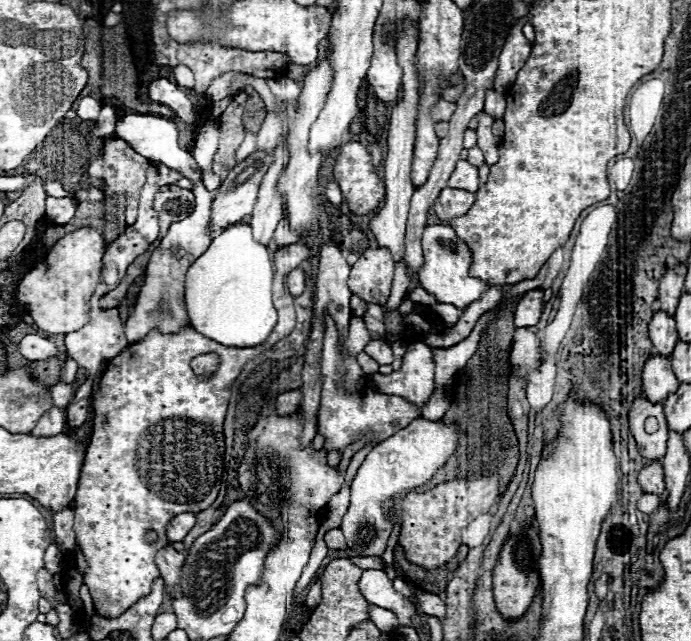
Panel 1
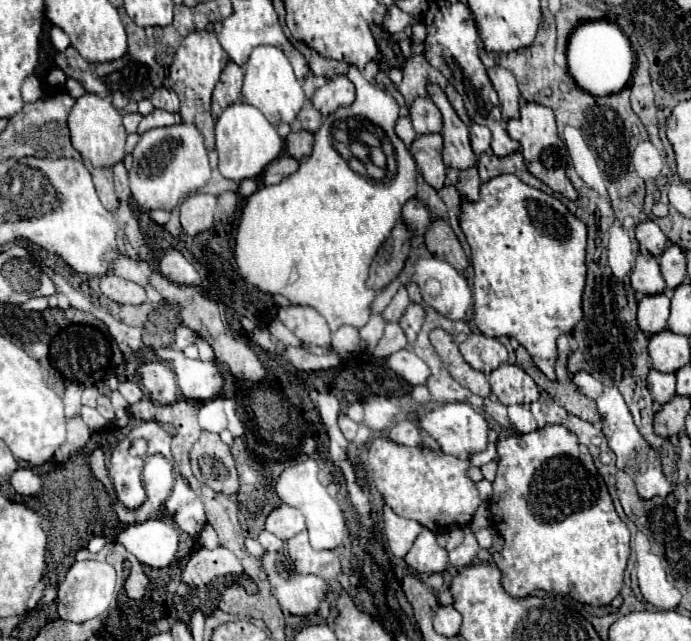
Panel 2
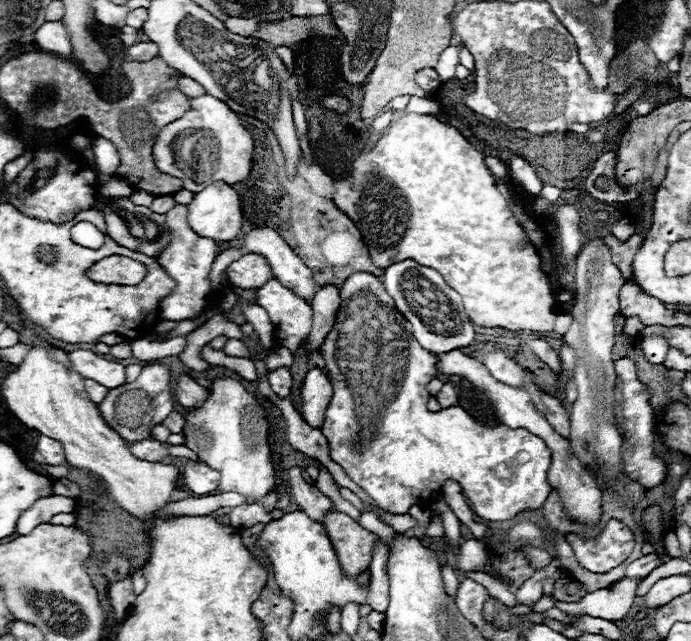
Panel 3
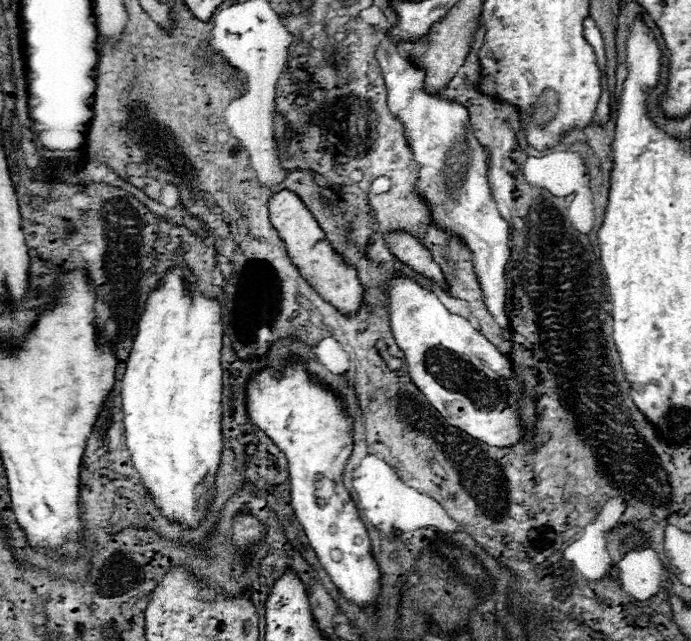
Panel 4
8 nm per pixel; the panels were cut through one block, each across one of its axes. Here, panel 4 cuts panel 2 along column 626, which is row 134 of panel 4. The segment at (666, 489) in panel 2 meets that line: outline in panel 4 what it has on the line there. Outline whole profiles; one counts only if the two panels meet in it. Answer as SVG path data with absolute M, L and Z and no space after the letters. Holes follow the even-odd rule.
M386 36L378 44L376 60L388 90L388 110L402 120L410 148L414 150L414 160L422 166L416 190L432 206L434 222L440 228L458 232L470 246L486 306L494 320L506 326L504 268L512 252L508 248L508 222L500 216L488 182L490 152L476 140L468 108L442 94L428 94L424 90L426 70L414 66L410 58L402 56L396 48L398 44Z

